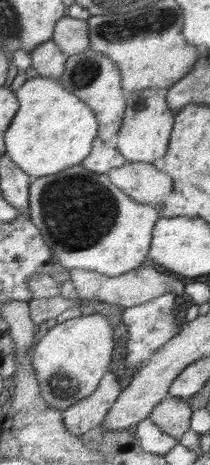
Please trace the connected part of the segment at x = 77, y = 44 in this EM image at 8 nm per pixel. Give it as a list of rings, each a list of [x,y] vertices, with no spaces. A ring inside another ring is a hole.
[[[64,16],[59,19],[52,42],[58,45],[64,55],[71,56],[90,48],[87,20]]]

